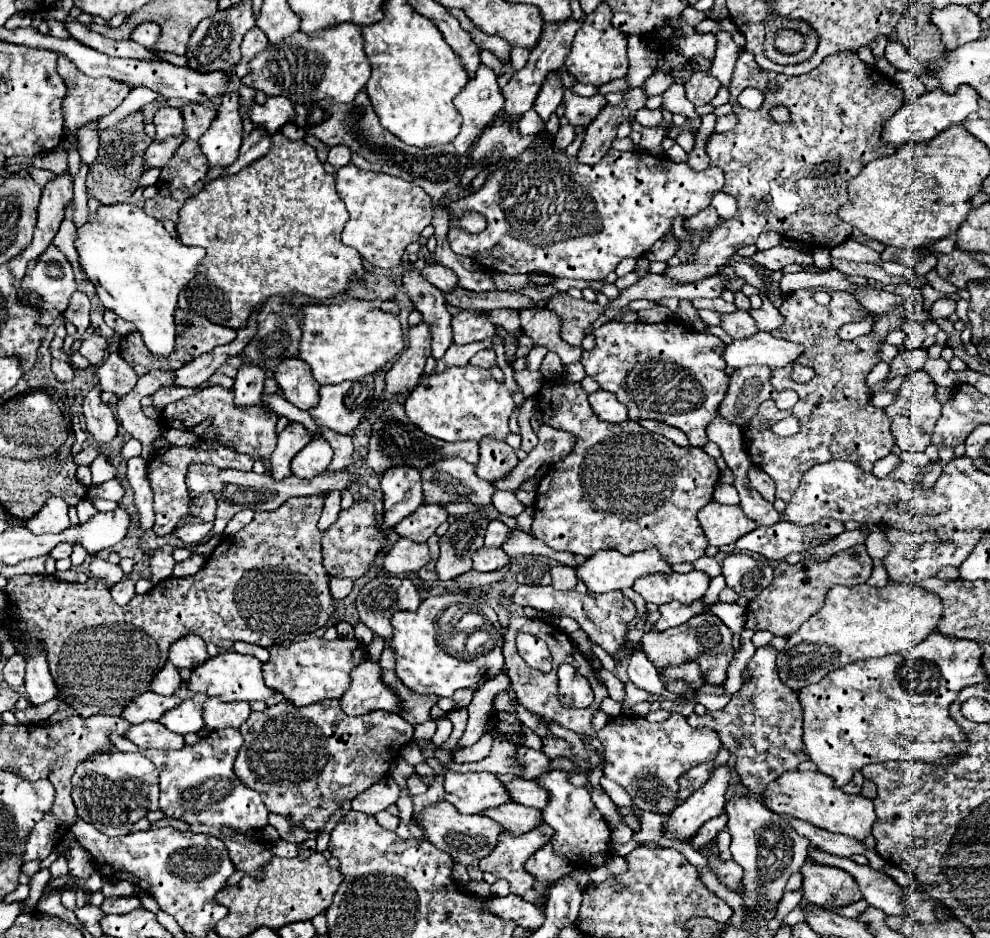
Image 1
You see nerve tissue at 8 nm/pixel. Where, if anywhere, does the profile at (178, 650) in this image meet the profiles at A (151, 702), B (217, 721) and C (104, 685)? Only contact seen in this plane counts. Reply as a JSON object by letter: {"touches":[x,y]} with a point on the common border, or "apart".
{"A":"apart","B":"apart","C":{"touches":[182,637]}}

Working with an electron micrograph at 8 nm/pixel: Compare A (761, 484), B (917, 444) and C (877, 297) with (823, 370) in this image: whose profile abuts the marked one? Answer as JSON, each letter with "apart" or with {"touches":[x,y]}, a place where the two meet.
{"A":{"touches":[767,475]},"B":{"touches":[890,425]},"C":{"touches":[872,311]}}

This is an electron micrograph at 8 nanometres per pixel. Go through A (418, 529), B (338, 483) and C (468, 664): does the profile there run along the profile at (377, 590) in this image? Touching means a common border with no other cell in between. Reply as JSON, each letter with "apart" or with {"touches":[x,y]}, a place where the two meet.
{"A":"apart","B":"apart","C":{"touches":[398,611]}}

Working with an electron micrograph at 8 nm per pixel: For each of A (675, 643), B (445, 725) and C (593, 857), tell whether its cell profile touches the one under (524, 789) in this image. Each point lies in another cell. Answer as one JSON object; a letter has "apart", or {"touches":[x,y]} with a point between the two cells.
{"A":"apart","B":"apart","C":{"touches":[545,789]}}

